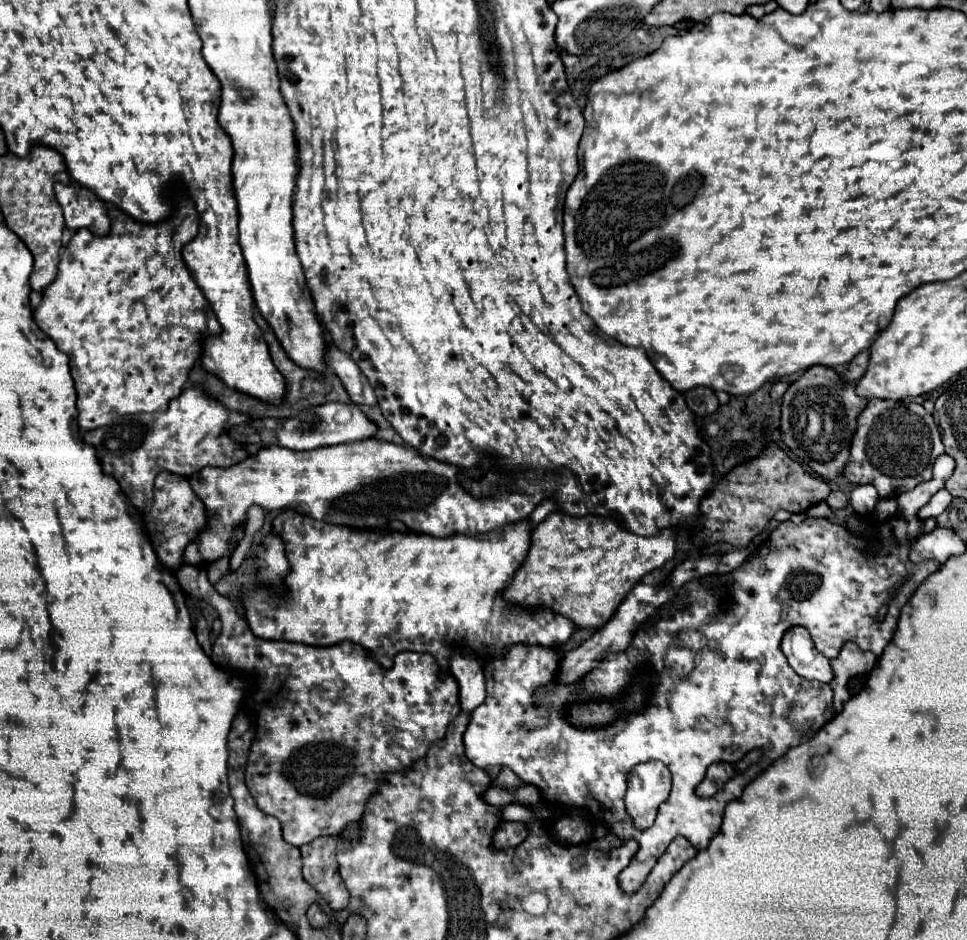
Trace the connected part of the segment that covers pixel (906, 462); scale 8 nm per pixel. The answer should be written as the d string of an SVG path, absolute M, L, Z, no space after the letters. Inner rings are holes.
M871 399L857 419L857 433L853 435L851 457L843 477L857 485L875 485L881 497L899 497L919 483L929 481L933 477L933 463L943 453L939 429L923 405L913 401Z

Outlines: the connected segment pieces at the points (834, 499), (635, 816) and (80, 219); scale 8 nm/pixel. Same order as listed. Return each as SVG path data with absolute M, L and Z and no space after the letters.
M832 491L825 501L833 510L844 509L849 504L848 496L841 491Z
M651 761L645 771L633 767L627 777L625 807L633 825L637 829L647 829L653 825L659 805L667 799L671 791L671 773L659 763Z
M57 183L55 195L63 207L65 225L69 229L75 231L87 227L97 235L105 235L109 231L111 221L107 215L107 205L101 199L97 199L93 193L89 193L89 189L77 183L71 185Z

